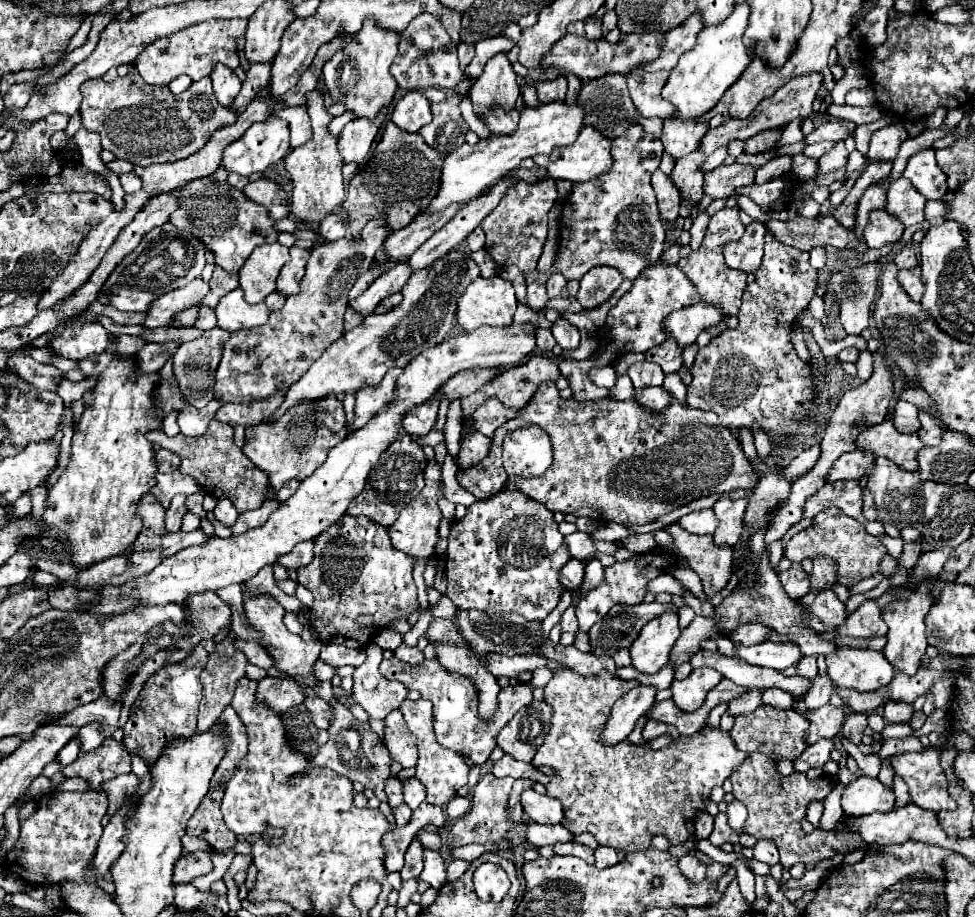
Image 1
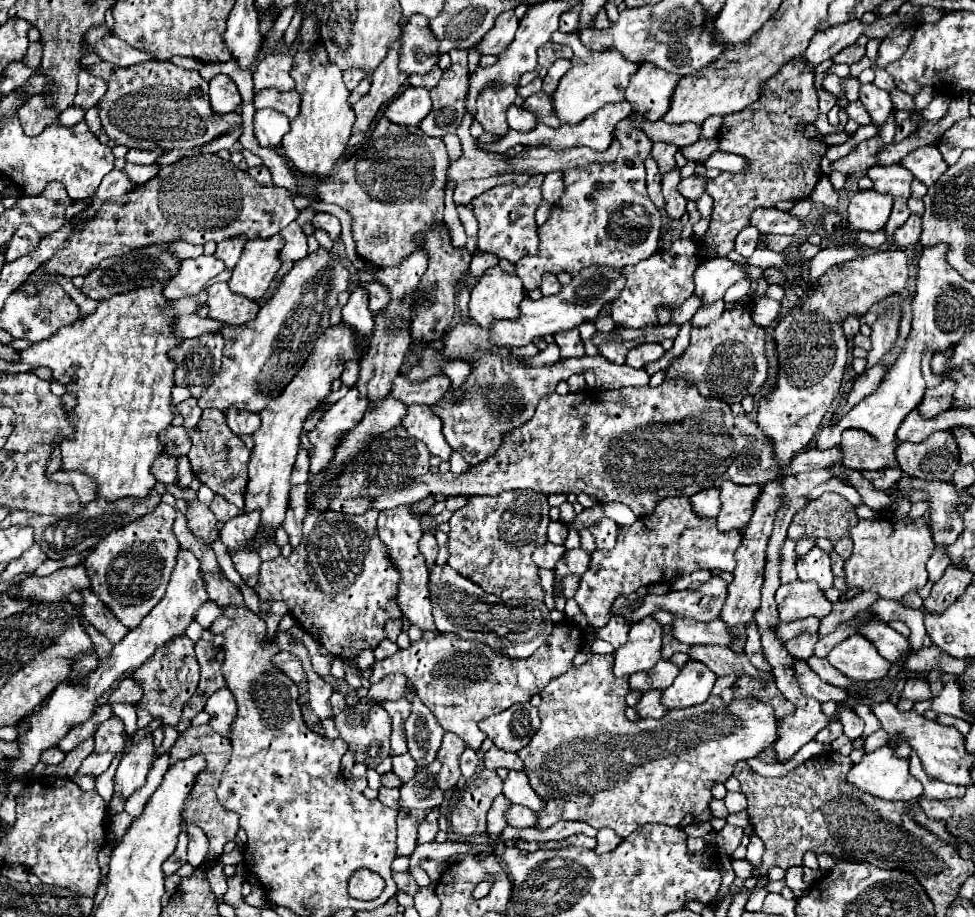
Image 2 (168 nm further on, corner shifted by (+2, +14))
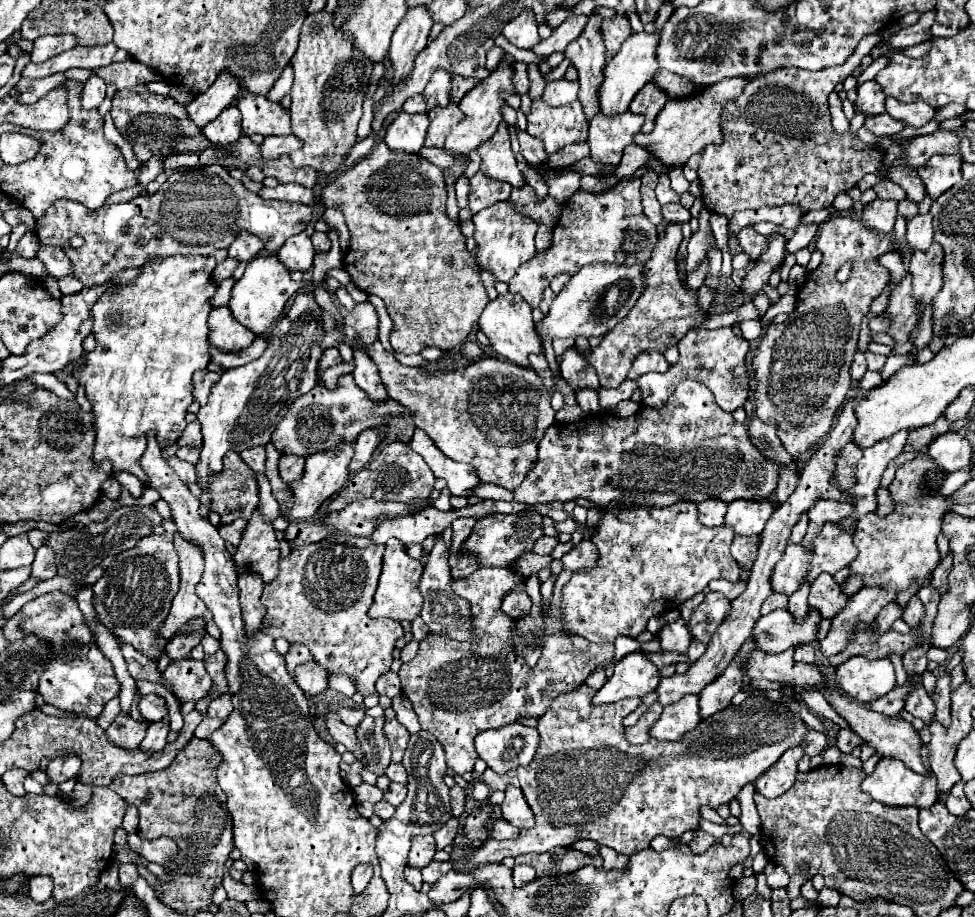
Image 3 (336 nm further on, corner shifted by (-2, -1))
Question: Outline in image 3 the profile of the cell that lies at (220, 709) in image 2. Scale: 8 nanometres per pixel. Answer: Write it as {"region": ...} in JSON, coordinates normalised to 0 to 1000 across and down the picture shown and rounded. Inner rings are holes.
{"region":[[[228,757],[226,761],[217,763],[215,770],[213,770],[213,781],[215,783],[226,783],[226,785],[232,785],[238,776],[238,766],[236,766],[236,759],[234,757]]]}

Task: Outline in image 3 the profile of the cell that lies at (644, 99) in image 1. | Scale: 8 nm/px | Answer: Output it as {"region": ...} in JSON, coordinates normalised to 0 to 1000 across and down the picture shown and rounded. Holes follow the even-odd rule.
{"region":[[[669,89],[669,92],[661,94],[661,100],[656,100],[656,105],[652,105],[652,109],[648,109],[648,113],[646,113],[646,122],[661,126],[661,135],[658,135],[656,144],[665,146],[671,142],[673,126],[685,109],[687,109],[685,103],[675,92]]]}

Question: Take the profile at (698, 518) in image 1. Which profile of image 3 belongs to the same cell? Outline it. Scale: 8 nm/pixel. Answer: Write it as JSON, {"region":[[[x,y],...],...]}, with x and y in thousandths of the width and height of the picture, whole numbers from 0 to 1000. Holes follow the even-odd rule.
{"region":[[[724,545],[722,550],[716,550],[718,558],[718,569],[726,576],[734,576],[743,571],[743,561],[745,561],[745,550],[738,545]]]}

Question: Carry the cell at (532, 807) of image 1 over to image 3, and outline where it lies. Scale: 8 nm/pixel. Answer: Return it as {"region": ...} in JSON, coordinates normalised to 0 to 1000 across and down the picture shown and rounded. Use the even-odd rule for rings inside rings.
{"region":[[[525,855],[519,859],[519,870],[515,875],[515,892],[529,903],[546,903],[550,896],[539,870],[535,868],[535,862]]]}

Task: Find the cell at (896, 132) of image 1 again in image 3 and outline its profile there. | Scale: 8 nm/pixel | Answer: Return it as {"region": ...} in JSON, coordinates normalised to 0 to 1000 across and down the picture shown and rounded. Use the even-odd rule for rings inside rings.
{"region":[[[892,87],[886,89],[884,94],[880,94],[880,109],[878,109],[878,118],[886,124],[886,126],[901,126],[907,124],[907,107],[909,103],[905,100],[905,96]]]}

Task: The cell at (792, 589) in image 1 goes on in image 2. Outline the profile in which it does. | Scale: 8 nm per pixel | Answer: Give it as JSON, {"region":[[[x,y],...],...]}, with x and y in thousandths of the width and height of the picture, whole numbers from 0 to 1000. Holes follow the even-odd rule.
{"region":[[[835,597],[829,607],[821,610],[816,614],[816,623],[821,634],[837,634],[843,644],[853,640],[855,629],[851,623],[851,607],[841,597]]]}

